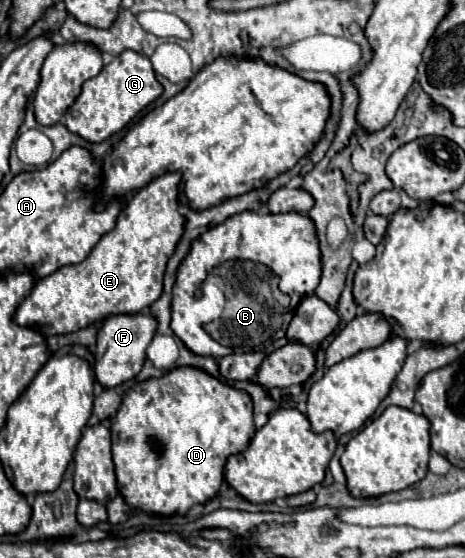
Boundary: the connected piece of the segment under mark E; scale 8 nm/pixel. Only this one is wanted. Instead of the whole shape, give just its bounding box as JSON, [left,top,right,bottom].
[16,171,186,333]

